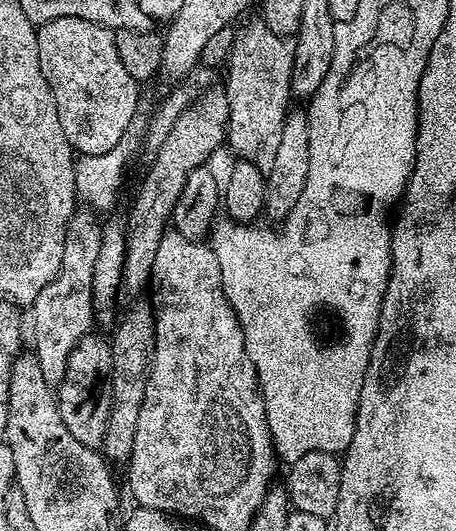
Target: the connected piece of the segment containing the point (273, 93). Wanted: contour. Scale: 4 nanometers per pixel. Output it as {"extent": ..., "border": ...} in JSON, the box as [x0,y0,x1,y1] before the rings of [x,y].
{"extent":[225,20,295,170],"border":[[[255,20],[247,31],[236,37],[229,61],[226,63],[227,86],[225,93],[229,104],[226,145],[242,161],[251,162],[258,170],[273,168],[273,159],[281,140],[281,128],[289,113],[291,73],[295,47],[277,32],[269,32],[262,20]]]}

